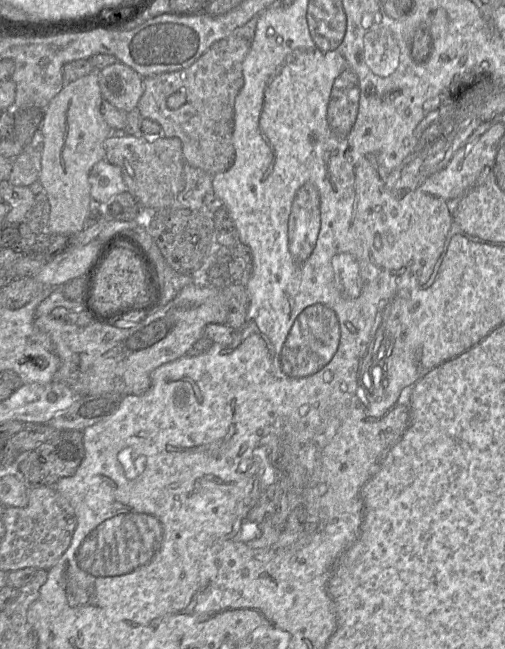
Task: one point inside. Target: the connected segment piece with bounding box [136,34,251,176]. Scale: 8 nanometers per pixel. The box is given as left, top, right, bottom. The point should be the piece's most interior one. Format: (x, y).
(196, 104)

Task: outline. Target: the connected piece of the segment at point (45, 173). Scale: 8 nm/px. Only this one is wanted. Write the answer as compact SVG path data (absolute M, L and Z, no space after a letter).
M94 71L76 81L65 84L45 108L41 125L42 156L38 178L50 204L50 216L44 233L60 234L71 238L89 224L89 216L94 207L89 174L96 163L105 159L105 141L112 133L112 129L101 112L102 100L98 72Z

